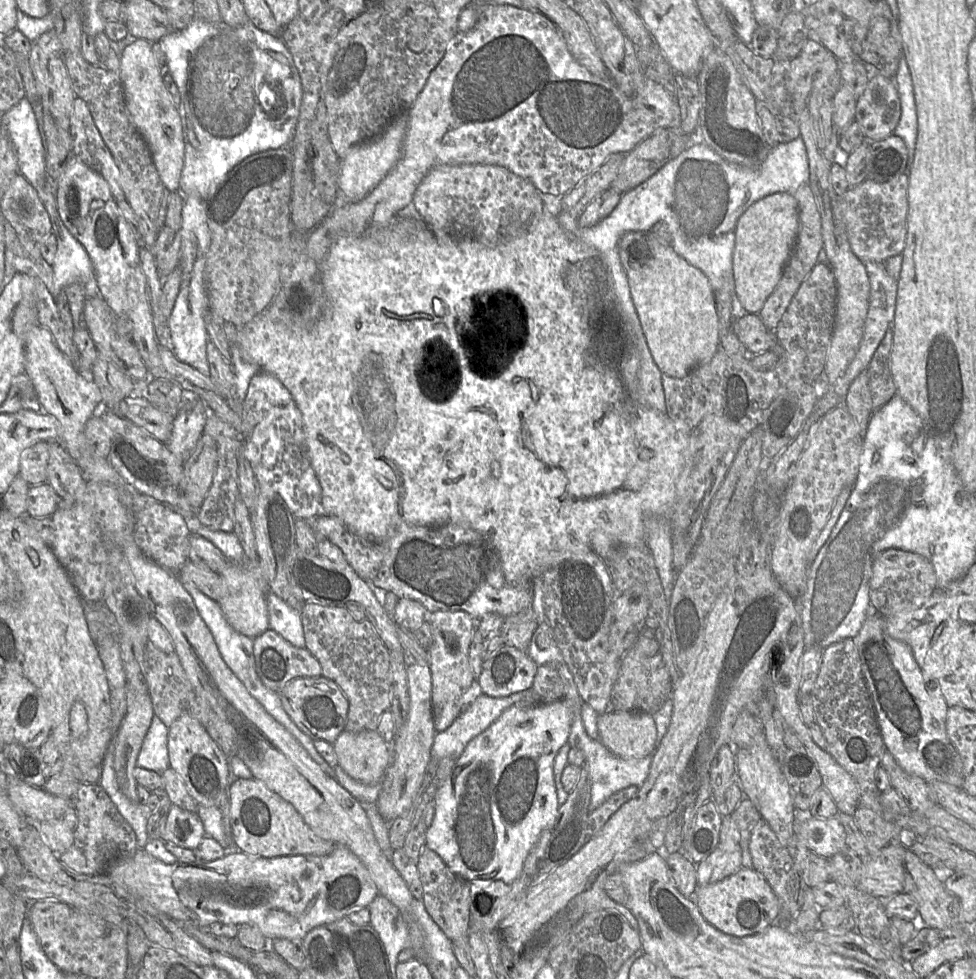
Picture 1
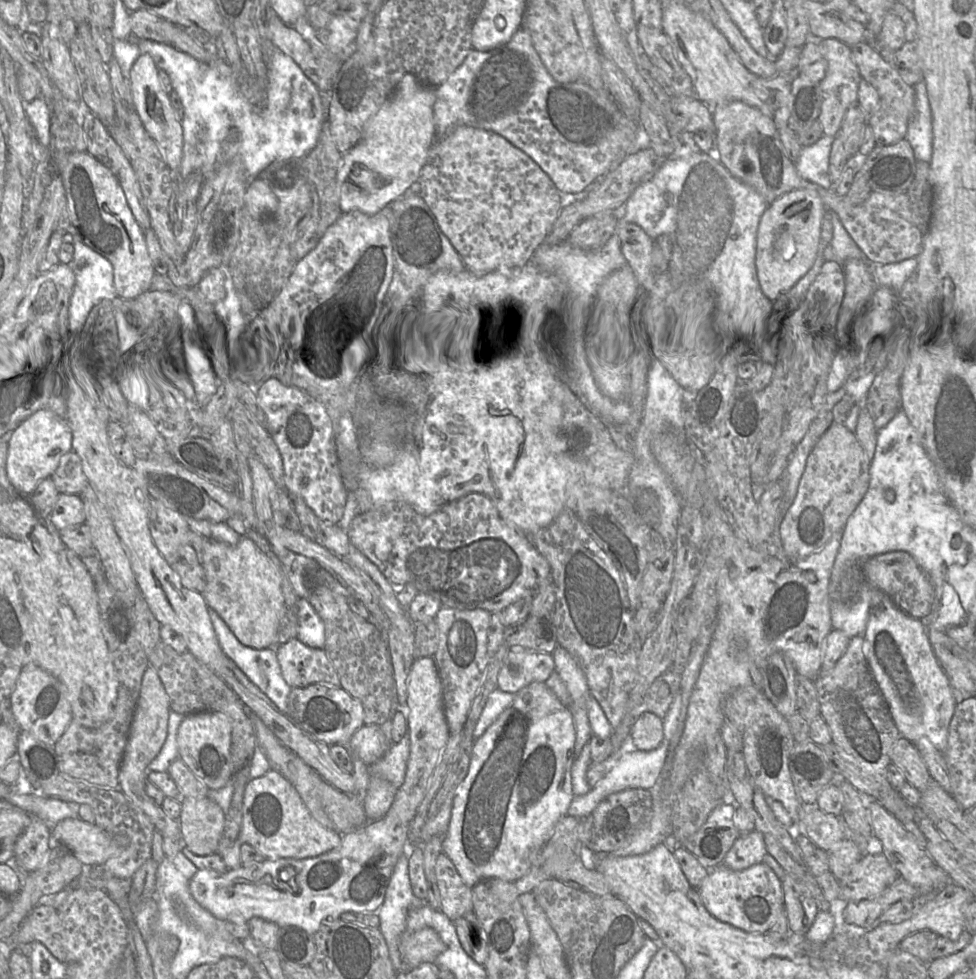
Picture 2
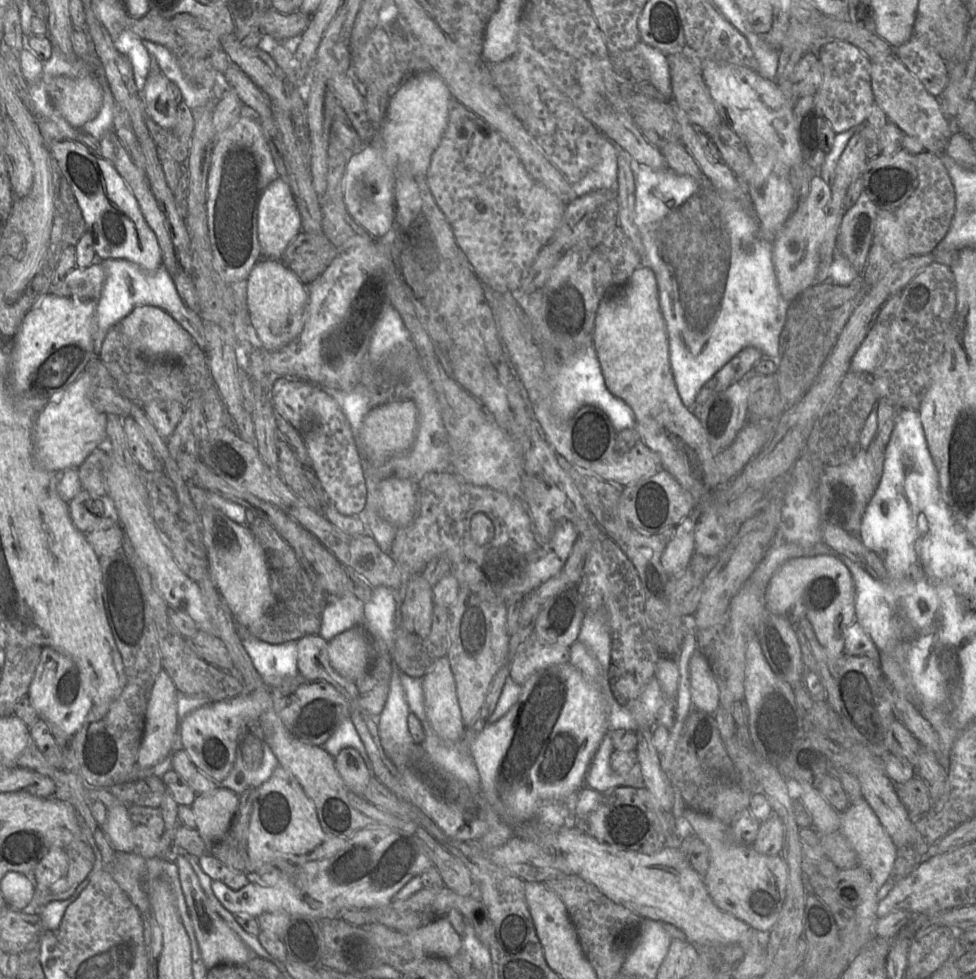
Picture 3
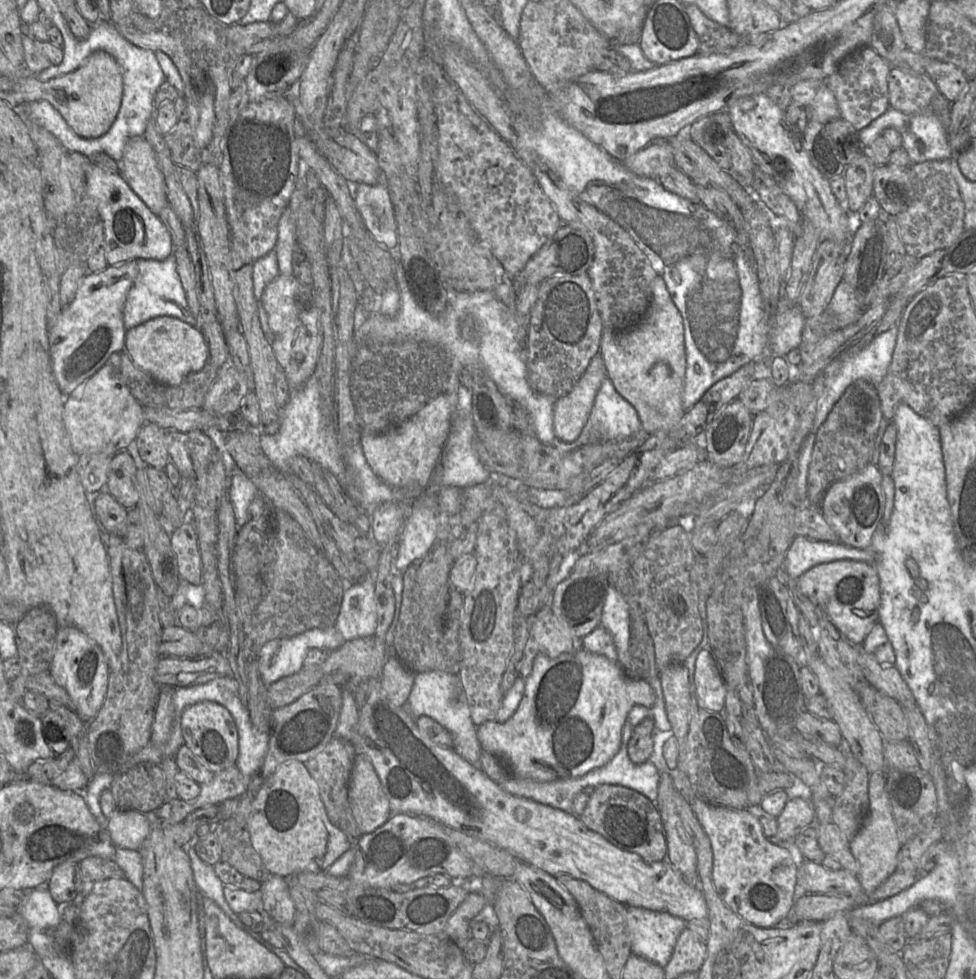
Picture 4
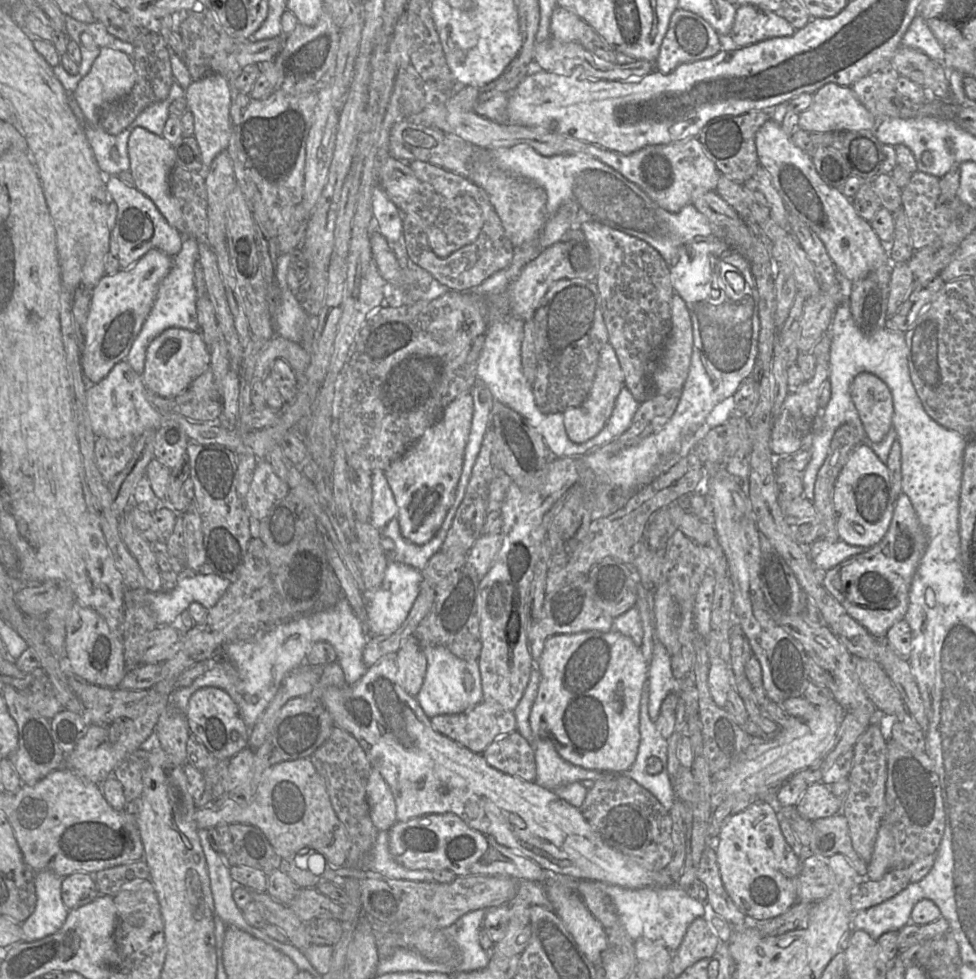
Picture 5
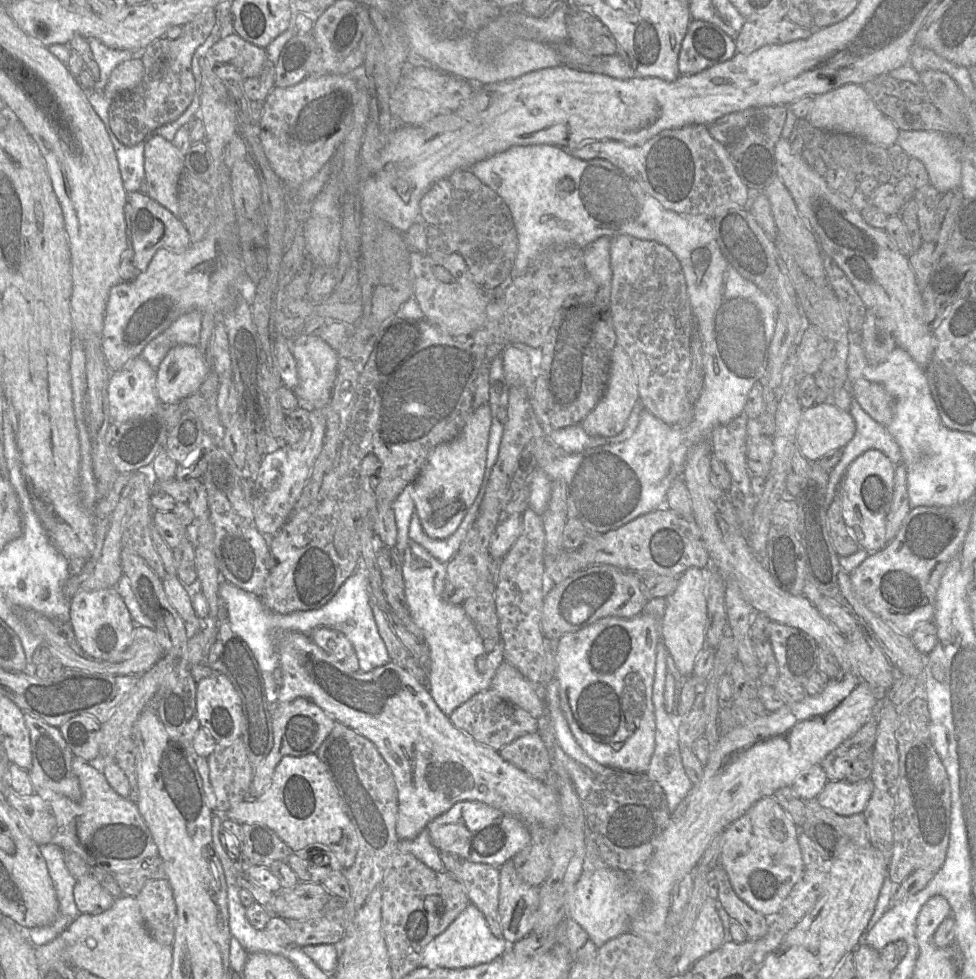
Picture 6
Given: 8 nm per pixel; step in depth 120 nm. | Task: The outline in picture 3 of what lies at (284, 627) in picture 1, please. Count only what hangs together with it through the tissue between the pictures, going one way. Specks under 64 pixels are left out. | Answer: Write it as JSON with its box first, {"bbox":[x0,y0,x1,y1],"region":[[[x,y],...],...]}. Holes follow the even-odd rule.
{"bbox":[319,594,365,642],"region":[[[353,594],[329,596],[322,615],[319,636],[330,642],[354,627],[365,625],[365,603]]]}

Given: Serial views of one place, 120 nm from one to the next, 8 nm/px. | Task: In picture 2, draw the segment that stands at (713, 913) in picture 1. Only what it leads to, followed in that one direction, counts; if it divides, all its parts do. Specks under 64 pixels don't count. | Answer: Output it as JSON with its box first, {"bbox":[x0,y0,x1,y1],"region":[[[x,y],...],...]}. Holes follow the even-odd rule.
{"bbox":[699,862,783,933],"region":[[[760,862],[734,871],[723,864],[710,870],[699,895],[704,907],[716,919],[749,933],[767,933],[783,910],[782,883],[773,869]]]}

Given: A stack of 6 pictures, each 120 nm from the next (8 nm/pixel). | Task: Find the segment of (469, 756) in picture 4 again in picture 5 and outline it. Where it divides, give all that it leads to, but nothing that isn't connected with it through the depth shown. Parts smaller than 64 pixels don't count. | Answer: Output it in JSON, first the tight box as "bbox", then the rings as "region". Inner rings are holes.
{"bbox":[416,646,483,718],"region":[[[424,646],[427,670],[416,699],[425,714],[432,718],[444,714],[465,712],[483,700],[478,661],[465,661],[443,646]]]}

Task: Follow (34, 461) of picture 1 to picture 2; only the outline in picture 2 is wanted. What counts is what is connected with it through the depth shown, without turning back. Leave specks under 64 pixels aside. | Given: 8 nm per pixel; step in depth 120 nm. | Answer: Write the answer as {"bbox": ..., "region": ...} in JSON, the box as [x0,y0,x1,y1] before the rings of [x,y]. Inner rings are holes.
{"bbox":[50,451,89,495],"region":[[[74,451],[61,458],[57,470],[50,477],[60,493],[78,495],[89,484],[82,461]]]}

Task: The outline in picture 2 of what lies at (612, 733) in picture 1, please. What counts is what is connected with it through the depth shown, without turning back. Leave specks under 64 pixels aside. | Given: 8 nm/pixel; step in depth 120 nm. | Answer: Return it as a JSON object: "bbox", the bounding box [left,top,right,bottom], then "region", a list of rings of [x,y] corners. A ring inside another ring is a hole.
{"bbox":[629,712,663,751],"region":[[[644,712],[634,720],[629,733],[632,750],[651,751],[663,740],[663,721],[651,712]]]}

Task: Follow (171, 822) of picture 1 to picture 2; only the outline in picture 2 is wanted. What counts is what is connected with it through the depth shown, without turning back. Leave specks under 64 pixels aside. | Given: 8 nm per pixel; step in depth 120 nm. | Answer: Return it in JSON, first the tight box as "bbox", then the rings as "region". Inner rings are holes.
{"bbox":[179,798,225,856],"region":[[[185,798],[179,817],[183,847],[198,856],[217,853],[225,816],[221,807],[208,798]]]}

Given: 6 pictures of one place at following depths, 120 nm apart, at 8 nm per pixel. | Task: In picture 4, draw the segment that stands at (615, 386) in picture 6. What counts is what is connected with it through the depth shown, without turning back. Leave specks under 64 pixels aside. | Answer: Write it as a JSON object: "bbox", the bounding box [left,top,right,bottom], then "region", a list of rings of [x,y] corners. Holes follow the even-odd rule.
{"bbox":[553,352,606,442],"region":[[[598,352],[572,390],[556,399],[553,427],[557,438],[564,442],[578,439],[588,422],[596,394],[606,377],[604,360]]]}

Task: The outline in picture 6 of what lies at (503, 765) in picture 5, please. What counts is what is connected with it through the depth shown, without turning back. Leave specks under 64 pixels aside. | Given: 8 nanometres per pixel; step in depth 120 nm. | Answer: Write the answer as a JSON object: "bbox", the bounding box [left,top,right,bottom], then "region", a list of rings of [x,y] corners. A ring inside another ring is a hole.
{"bbox":[498,733,550,781],"region":[[[538,733],[520,736],[498,752],[502,759],[540,781],[550,774],[550,754]]]}

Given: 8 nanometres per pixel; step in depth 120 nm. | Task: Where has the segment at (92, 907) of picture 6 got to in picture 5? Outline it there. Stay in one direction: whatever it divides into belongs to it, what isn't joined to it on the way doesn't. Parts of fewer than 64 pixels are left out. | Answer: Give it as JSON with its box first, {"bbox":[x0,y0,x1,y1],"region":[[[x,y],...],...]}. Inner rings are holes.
{"bbox":[61,872,100,910],"region":[[[85,872],[64,877],[61,893],[63,903],[69,910],[84,906],[100,896],[93,876]]]}

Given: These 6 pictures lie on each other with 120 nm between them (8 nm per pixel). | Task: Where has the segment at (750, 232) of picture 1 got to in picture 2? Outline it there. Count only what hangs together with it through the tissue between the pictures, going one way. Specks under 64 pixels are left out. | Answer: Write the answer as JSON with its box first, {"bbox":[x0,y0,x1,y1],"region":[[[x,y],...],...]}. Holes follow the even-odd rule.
{"bbox":[756,190,827,304],"region":[[[812,190],[790,191],[769,203],[756,236],[756,275],[766,304],[777,304],[792,292],[812,268],[819,247],[822,220],[827,210]]]}

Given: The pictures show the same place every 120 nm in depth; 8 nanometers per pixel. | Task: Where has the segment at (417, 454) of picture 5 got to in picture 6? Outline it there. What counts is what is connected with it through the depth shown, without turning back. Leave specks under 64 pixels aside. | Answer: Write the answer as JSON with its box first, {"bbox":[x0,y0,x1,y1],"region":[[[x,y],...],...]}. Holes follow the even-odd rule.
{"bbox":[411,405,490,540],"region":[[[482,405],[471,414],[454,440],[437,446],[430,453],[419,476],[411,485],[415,514],[428,537],[440,540],[452,535],[473,505],[486,472],[490,428],[490,408]]]}

